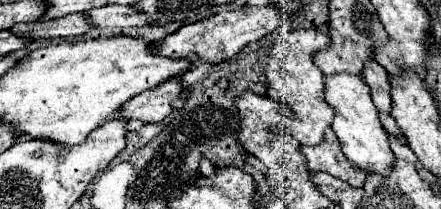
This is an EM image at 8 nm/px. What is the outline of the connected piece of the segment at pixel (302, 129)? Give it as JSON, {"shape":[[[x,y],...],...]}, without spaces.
{"shape":[[[296,29],[274,43],[270,51],[270,61],[266,65],[268,95],[280,103],[280,109],[290,109],[292,115],[284,119],[284,133],[296,137],[302,145],[320,145],[324,129],[330,127],[334,119],[332,107],[324,103],[324,83],[322,71],[314,65],[312,53],[330,45],[330,37],[318,29]]]}

